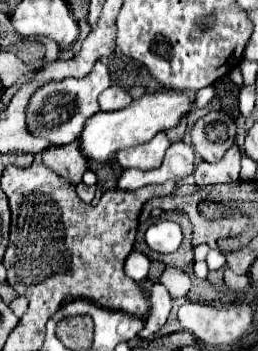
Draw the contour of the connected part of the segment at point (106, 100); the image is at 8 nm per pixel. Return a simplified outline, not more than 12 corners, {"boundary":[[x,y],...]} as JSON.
{"boundary":[[109,87],[99,97],[101,111],[129,107],[131,95]]}

